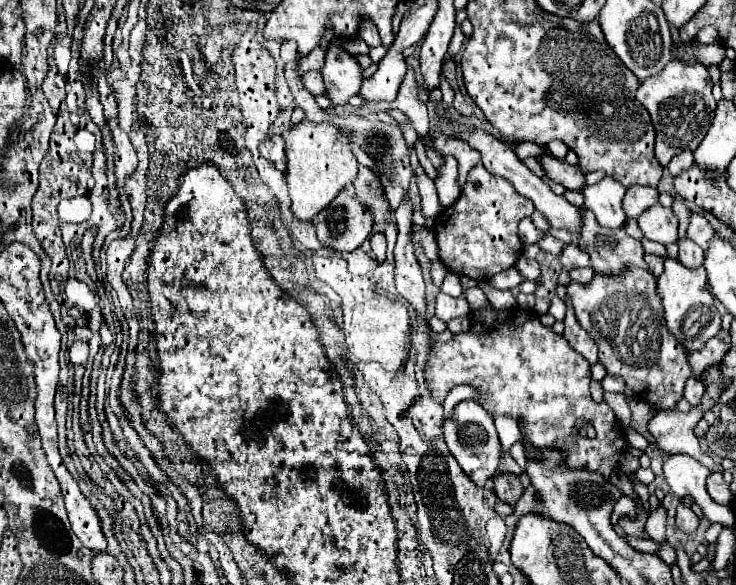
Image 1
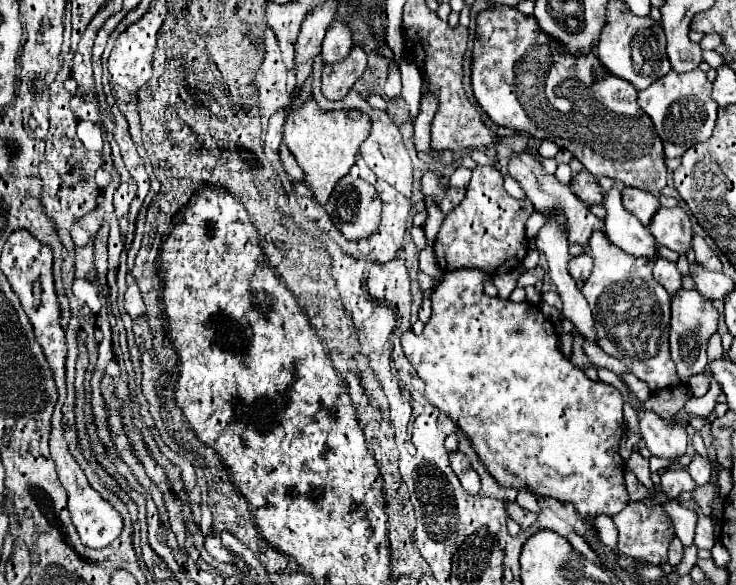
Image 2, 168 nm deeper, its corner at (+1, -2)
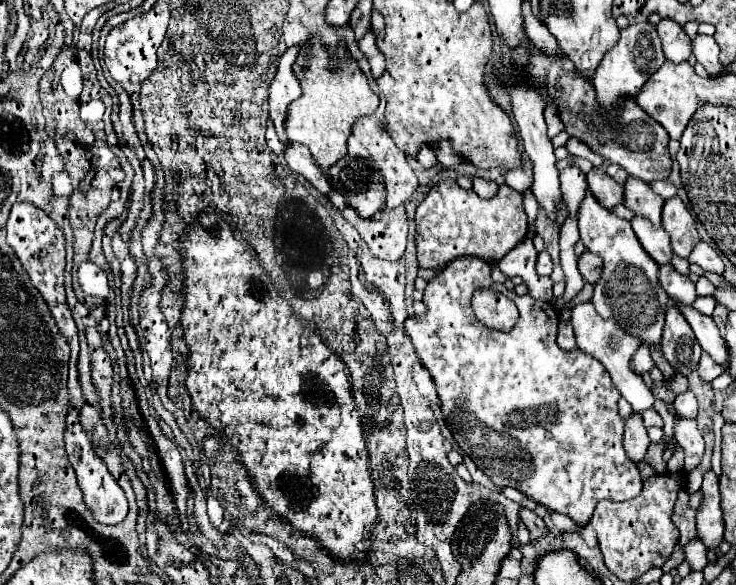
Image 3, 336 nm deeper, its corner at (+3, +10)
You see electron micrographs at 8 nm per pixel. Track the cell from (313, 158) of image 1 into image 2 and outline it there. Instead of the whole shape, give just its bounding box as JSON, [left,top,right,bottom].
[284,100,370,206]

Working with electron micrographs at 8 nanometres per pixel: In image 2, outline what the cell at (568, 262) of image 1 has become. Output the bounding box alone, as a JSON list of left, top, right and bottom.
[570,254,592,280]

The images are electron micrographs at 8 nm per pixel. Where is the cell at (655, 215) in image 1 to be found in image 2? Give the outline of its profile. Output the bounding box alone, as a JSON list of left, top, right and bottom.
[648,206,692,254]

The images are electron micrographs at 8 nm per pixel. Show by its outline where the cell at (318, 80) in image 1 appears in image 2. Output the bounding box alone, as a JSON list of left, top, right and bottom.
[322,46,366,100]

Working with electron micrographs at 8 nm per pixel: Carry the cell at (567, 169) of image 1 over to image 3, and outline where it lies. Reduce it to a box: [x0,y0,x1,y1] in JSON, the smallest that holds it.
[588,168,624,208]

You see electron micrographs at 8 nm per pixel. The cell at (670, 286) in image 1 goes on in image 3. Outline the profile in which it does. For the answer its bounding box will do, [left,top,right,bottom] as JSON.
[660,306,702,376]

